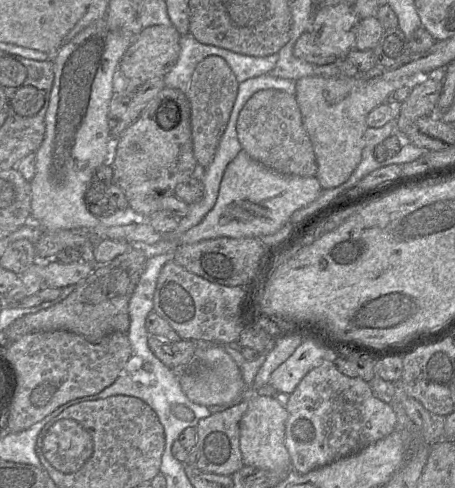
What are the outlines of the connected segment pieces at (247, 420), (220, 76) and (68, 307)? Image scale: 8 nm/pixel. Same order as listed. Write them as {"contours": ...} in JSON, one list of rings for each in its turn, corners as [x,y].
{"contours":[[[[253,391],[249,393],[249,407],[239,425],[239,447],[244,466],[274,471],[292,470],[290,456],[285,446],[285,425],[288,412],[284,405],[284,398],[255,395]]],[[[210,55],[195,67],[187,91],[191,105],[193,153],[198,164],[206,169],[211,164],[219,141],[227,127],[238,93],[239,82],[228,63],[220,56]]],[[[131,245],[112,261],[97,265],[63,301],[14,321],[5,330],[8,344],[27,334],[57,330],[78,334],[90,342],[98,342],[114,332],[127,334],[130,327],[129,301],[145,269],[147,259],[144,247]]]]}

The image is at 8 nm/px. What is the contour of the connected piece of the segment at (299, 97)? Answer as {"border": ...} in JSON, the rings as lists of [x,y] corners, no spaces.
{"border":[[[362,75],[353,78],[306,76],[295,82],[295,98],[305,130],[313,145],[317,163],[316,177],[323,189],[331,189],[343,184],[360,163],[369,112],[386,102],[395,90],[412,86],[416,79],[418,78],[363,80]]]}

